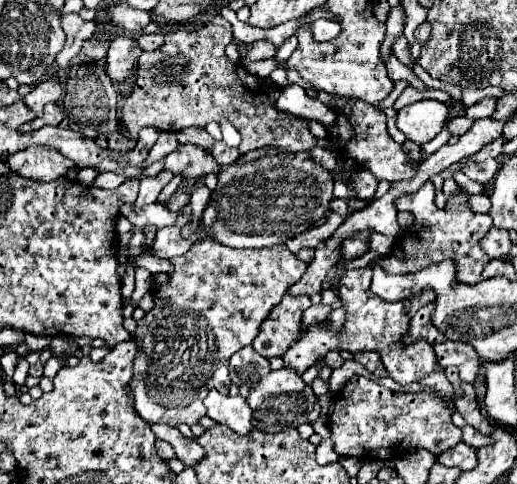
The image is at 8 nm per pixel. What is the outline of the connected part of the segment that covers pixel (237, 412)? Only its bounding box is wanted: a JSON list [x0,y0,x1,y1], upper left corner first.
[204,391,252,435]

